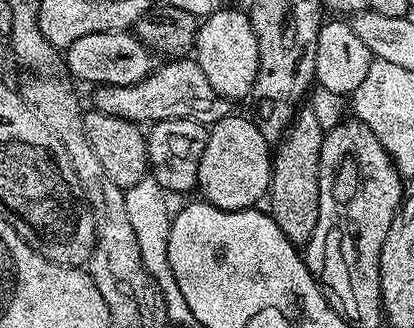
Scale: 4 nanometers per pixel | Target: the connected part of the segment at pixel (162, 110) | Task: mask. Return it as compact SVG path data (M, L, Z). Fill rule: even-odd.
M192 57L165 60L162 63L162 66L160 63L146 78L135 84L96 87L96 109L138 124L194 118L206 128L231 113L230 99L211 88L207 76L203 76L203 68L199 68L199 64Z

